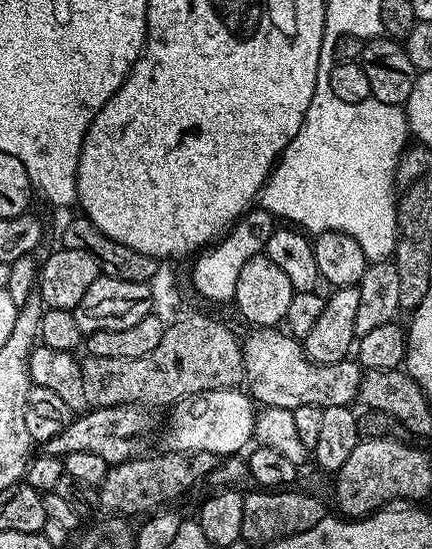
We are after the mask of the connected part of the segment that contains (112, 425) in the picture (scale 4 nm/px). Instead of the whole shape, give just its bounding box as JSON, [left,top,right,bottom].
[44,405,154,465]

